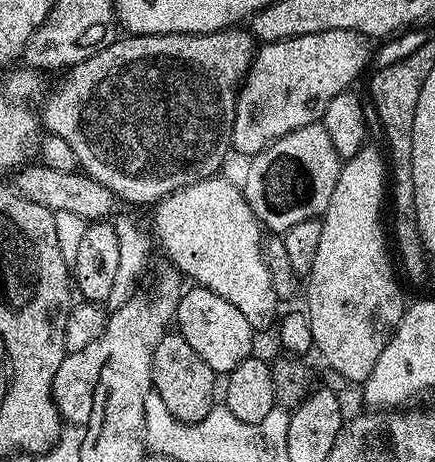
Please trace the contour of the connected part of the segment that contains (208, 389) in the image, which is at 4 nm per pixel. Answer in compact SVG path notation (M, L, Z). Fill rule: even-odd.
M178 331L164 333L161 343L157 343L157 351L153 351L151 384L154 393L161 395L165 407L173 411L176 421L183 421L186 425L197 423L213 412L216 408L215 381L217 375L209 363L205 363L205 359L201 359L201 355L197 355L189 343L185 343Z

